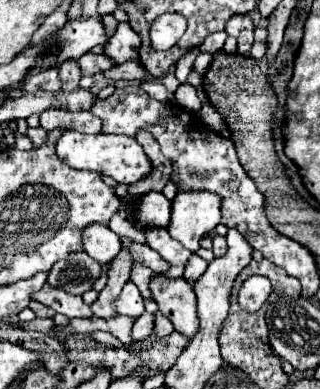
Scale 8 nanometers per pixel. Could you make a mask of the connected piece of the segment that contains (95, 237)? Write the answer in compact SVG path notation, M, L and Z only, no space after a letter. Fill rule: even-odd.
M102 224L86 226L86 230L82 232L82 242L84 250L100 264L112 262L122 248L120 238L108 226Z

